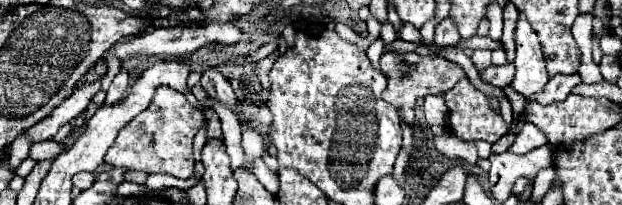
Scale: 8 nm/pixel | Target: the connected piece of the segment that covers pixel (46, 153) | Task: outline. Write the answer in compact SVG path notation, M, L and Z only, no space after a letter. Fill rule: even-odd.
M53 140L39 142L39 144L31 146L31 150L29 150L29 158L37 160L37 162L39 160L53 160L59 154L61 154L61 146L57 142L53 142Z

